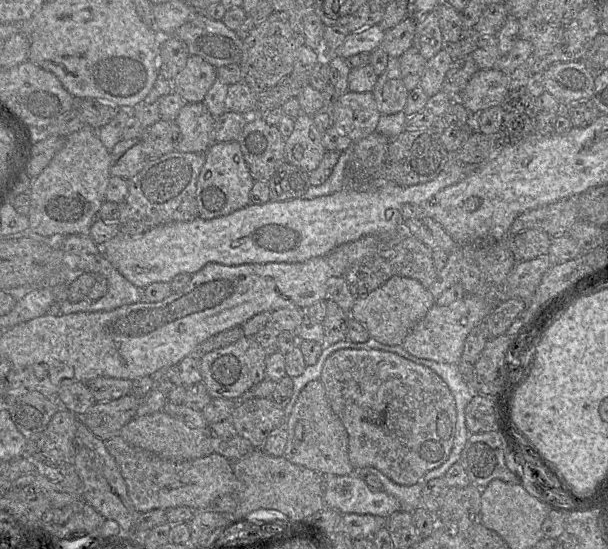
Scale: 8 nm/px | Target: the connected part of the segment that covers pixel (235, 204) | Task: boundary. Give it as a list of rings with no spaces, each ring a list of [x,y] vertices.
[[[237,141],[214,142],[205,152],[206,161],[197,179],[198,217],[213,219],[226,216],[250,204],[252,178]]]

